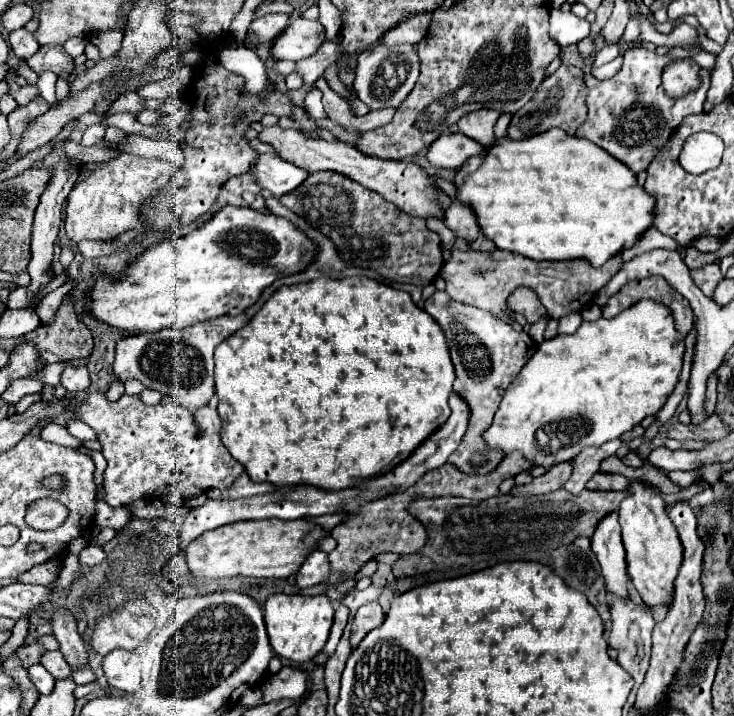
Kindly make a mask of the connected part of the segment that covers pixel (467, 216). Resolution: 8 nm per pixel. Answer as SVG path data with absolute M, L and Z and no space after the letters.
M462 201L450 203L450 207L446 209L446 215L444 215L444 223L448 229L452 229L462 239L474 241L480 233L480 227L478 227L478 221L476 221L472 207Z

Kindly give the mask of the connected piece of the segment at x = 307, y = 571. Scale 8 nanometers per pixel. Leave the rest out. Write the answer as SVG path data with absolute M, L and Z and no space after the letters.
M318 551L318 553L312 553L304 567L296 573L296 585L298 587L312 587L312 585L318 585L322 579L328 577L328 555L324 551Z

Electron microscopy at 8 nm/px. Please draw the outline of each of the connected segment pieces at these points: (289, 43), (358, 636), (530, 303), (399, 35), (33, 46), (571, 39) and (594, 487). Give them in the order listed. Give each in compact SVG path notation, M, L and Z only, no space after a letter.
M296 17L290 23L290 27L276 39L272 51L276 59L300 61L314 55L324 41L326 35L320 21L308 21L304 17Z
M368 603L368 605L360 607L354 621L352 621L352 637L350 637L352 649L358 647L358 643L366 637L368 631L380 627L384 623L384 617L386 615L378 603Z
M518 287L512 293L512 299L508 299L508 305L512 309L516 309L518 313L522 313L530 325L540 321L542 317L548 317L546 311L544 311L544 305L540 303L540 299L536 299L536 293L528 291L526 287Z
M412 15L412 19L406 19L400 23L400 27L394 27L384 35L386 45L400 45L400 43L418 43L424 37L424 31L428 29L430 15Z
M24 27L22 29L16 29L16 31L10 31L10 35L8 35L8 45L10 45L10 49L16 53L16 57L20 57L20 59L28 59L28 57L32 57L38 49L40 49L40 45L36 43L36 39L34 39L34 35L30 33L30 31L26 31Z
M552 9L550 35L552 35L552 39L556 39L556 43L560 47L568 47L590 35L590 23L586 19L576 17L574 13L566 13L562 9Z
M596 473L586 483L586 489L590 491L626 491L628 487L630 487L630 479L622 475L608 475L608 473Z

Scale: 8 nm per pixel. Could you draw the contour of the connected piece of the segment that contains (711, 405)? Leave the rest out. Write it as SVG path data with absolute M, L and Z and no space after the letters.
M715 372L712 373L707 381L706 399L705 399L705 411L707 416L711 416L716 407L717 401L717 379Z

